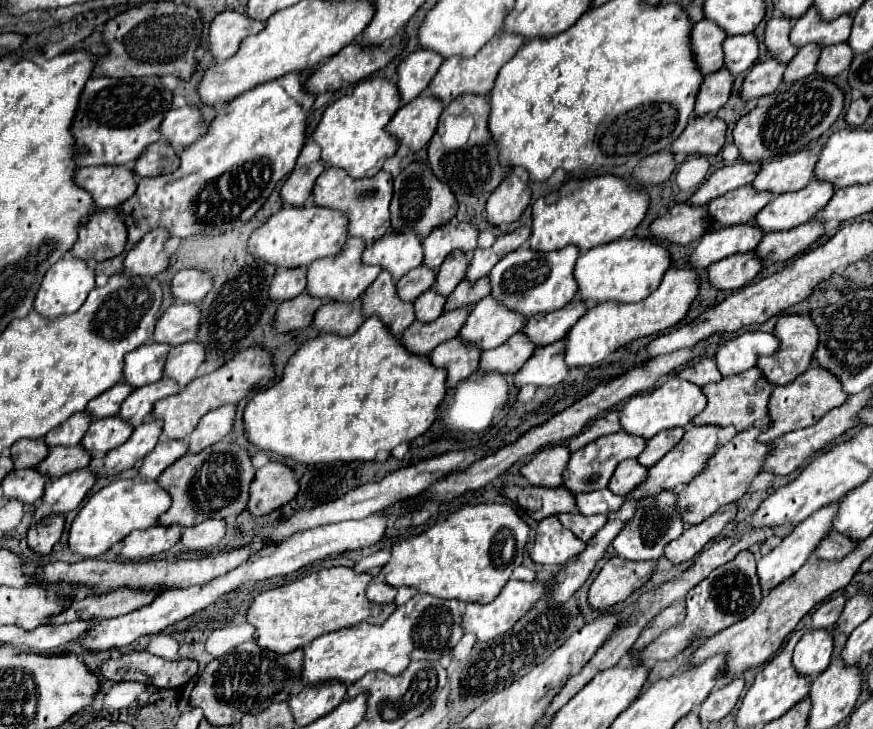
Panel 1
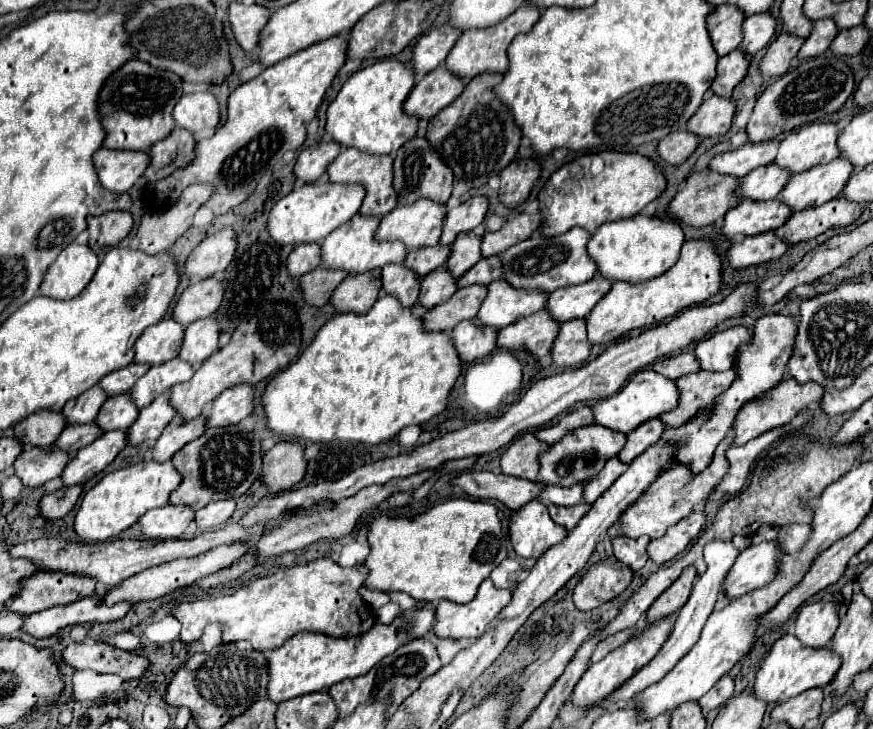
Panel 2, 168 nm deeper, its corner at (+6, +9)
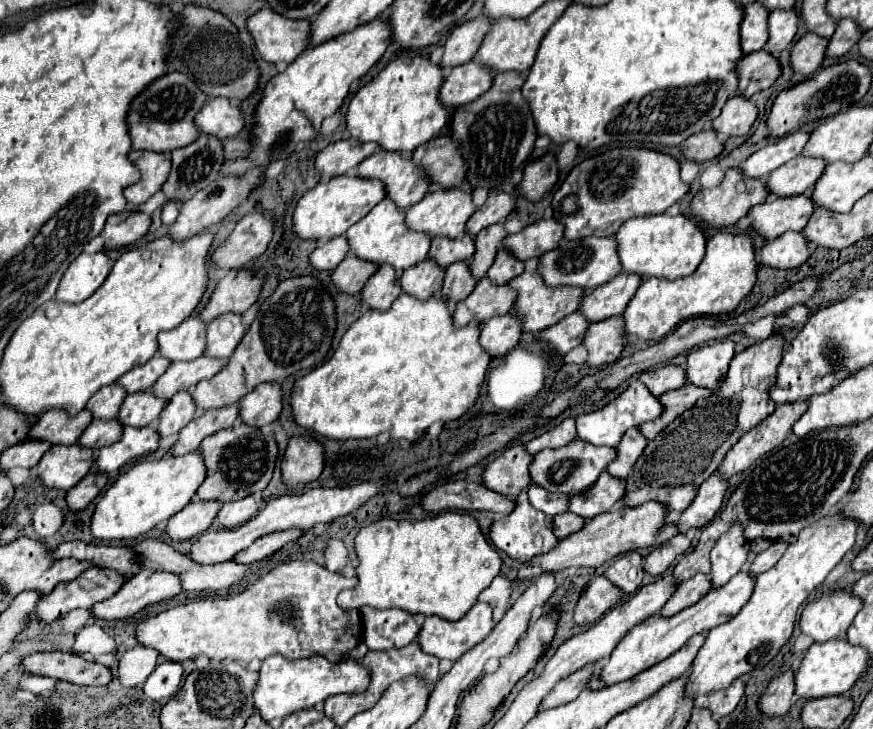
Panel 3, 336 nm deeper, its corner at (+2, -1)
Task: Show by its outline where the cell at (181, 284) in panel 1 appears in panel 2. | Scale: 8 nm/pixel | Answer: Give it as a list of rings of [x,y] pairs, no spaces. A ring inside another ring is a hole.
[[[222,229],[212,237],[204,239],[186,259],[184,275],[192,281],[202,281],[208,277],[220,275],[234,257],[236,239],[232,229]]]

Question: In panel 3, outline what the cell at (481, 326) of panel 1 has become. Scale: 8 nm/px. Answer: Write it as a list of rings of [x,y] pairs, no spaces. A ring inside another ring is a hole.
[[[524,271],[516,279],[512,279],[510,285],[518,291],[518,299],[512,307],[512,311],[520,315],[524,331],[534,333],[534,335],[538,335],[540,331],[544,331],[550,325],[556,325],[566,315],[578,311],[580,299],[584,299],[584,295],[588,293],[582,287],[546,287],[544,279],[540,279],[540,275],[536,275],[536,271]]]

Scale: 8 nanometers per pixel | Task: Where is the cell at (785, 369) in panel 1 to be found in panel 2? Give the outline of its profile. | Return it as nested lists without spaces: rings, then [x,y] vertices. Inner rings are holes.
[[[772,313],[772,315],[764,315],[756,321],[752,343],[740,347],[736,353],[736,381],[730,385],[728,391],[724,391],[716,397],[712,411],[700,413],[696,417],[696,421],[690,421],[678,429],[664,431],[662,437],[666,441],[678,443],[678,455],[676,455],[678,463],[690,463],[694,473],[700,473],[710,465],[716,445],[732,429],[740,407],[746,401],[760,397],[764,391],[772,389],[778,381],[784,379],[784,373],[788,371],[788,357],[792,357],[792,345],[796,341],[794,335],[796,335],[796,321],[790,315]]]

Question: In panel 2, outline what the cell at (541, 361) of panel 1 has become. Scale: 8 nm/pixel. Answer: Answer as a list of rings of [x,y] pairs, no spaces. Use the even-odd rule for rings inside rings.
[[[572,319],[560,325],[560,331],[550,349],[554,367],[578,367],[590,355],[584,319]]]

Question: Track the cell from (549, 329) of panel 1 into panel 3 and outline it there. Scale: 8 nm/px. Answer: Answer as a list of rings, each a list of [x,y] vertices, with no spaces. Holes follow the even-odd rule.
[[[620,273],[614,279],[610,279],[608,283],[590,291],[584,297],[584,303],[582,303],[580,311],[592,323],[608,319],[612,315],[622,315],[628,299],[632,299],[632,295],[640,287],[640,283],[642,283],[640,275]]]

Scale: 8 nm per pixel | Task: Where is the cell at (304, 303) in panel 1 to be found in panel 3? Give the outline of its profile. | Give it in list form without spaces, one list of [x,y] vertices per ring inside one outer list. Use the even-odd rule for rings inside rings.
[[[346,255],[346,259],[334,269],[332,281],[340,291],[346,291],[350,295],[360,293],[364,283],[378,271],[374,263],[364,263],[362,259],[356,259],[356,255]]]

